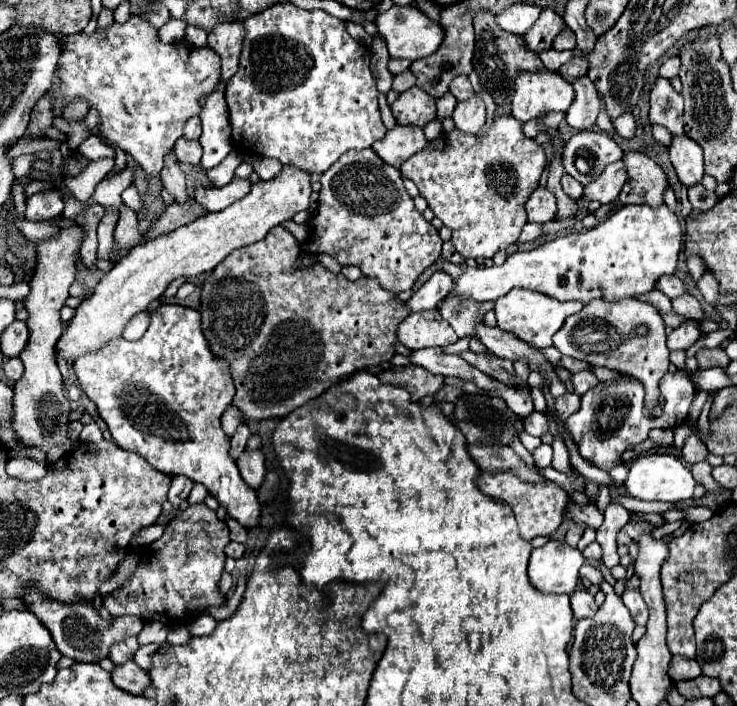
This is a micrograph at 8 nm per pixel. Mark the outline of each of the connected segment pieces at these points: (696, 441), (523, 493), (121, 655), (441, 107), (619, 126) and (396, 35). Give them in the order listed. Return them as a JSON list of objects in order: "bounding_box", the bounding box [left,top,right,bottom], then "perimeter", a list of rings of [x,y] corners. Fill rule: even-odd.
[{"bounding_box":[682,422,708,464],"perimeter":[[[686,422],[686,424],[692,428],[692,434],[690,434],[690,438],[686,440],[686,444],[684,444],[684,448],[682,448],[682,456],[684,456],[686,462],[696,464],[696,462],[702,462],[702,460],[706,458],[708,450],[706,450],[706,446],[700,442],[700,438],[696,438],[696,426],[690,424],[690,422]]]},{"bounding_box":[478,472,568,540],"perimeter":[[[482,472],[478,478],[478,488],[484,494],[488,494],[492,498],[500,498],[502,502],[512,506],[516,522],[520,526],[520,534],[524,540],[552,534],[560,526],[560,522],[564,520],[564,508],[568,504],[568,494],[556,482],[546,480],[540,484],[526,484],[510,472],[498,472],[498,474]]]},{"bounding_box":[110,636,140,664],"perimeter":[[[134,636],[120,642],[120,644],[114,644],[112,650],[110,650],[110,660],[114,664],[122,664],[122,662],[126,662],[126,660],[130,660],[134,656],[134,650],[138,650],[138,646],[140,644],[138,644],[138,640]]]},{"bounding_box":[436,92,456,120],"perimeter":[[[448,92],[448,94],[444,94],[442,98],[436,100],[436,106],[438,106],[438,120],[444,120],[444,118],[452,116],[454,106],[456,106],[456,98]]]},{"bounding_box":[612,112,636,138],"perimeter":[[[624,112],[624,114],[620,114],[618,118],[614,118],[612,124],[614,124],[616,134],[620,134],[620,136],[624,136],[624,138],[632,138],[632,136],[634,136],[636,124],[634,124],[634,116],[632,116],[630,112]]]},{"bounding_box":[374,4,444,60],"perimeter":[[[414,4],[410,6],[392,6],[386,12],[378,12],[374,20],[378,32],[386,40],[388,52],[392,58],[408,58],[408,60],[418,60],[426,58],[428,54],[434,54],[438,46],[444,40],[444,30],[436,22],[432,22],[426,14],[422,14]]]}]

